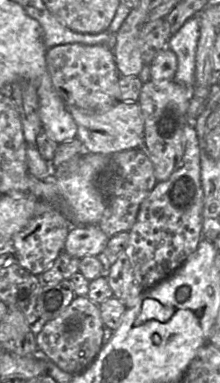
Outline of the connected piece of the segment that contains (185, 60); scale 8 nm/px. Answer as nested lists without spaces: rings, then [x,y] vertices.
[[[193,16],[169,38],[166,47],[171,49],[178,59],[174,77],[176,83],[192,88],[195,81],[196,50],[200,36],[199,18]]]

